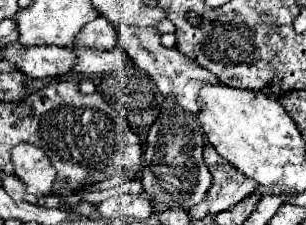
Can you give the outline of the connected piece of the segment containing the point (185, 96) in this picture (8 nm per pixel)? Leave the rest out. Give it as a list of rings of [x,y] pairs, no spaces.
[[[122,28],[118,32],[118,46],[122,46],[132,58],[132,62],[156,82],[164,98],[174,98],[178,106],[186,112],[196,114],[200,110],[198,92],[204,84],[208,84],[208,72],[188,56],[180,54],[176,48],[164,48],[160,44],[160,34],[156,28]]]

